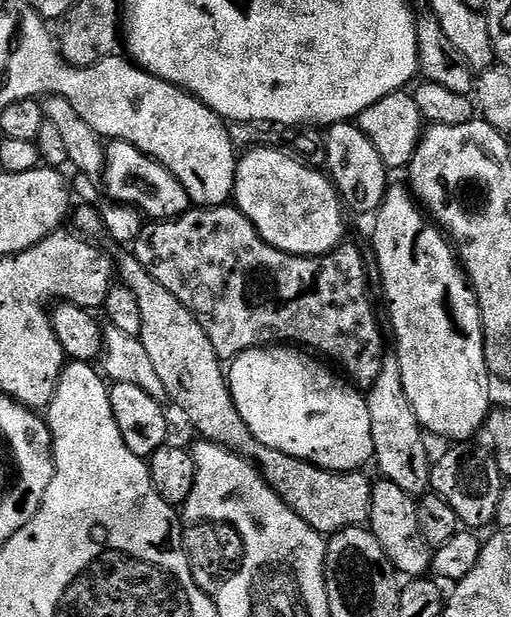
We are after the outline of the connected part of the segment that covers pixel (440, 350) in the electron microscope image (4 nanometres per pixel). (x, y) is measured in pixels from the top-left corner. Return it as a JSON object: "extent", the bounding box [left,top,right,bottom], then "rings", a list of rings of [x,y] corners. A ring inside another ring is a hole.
{"extent":[373,183,492,442],"rings":[[[391,183],[386,189],[382,205],[378,211],[373,213],[374,220],[374,256],[378,259],[378,276],[382,279],[382,292],[386,295],[386,304],[390,307],[390,324],[394,327],[394,344],[398,365],[400,366],[400,378],[404,378],[404,394],[408,394],[408,402],[412,402],[412,410],[416,414],[419,426],[431,436],[442,436],[448,442],[470,442],[475,439],[474,435],[483,431],[487,416],[492,411],[490,404],[490,383],[492,377],[486,365],[486,355],[484,354],[484,330],[482,329],[482,315],[478,299],[474,293],[474,288],[466,278],[466,273],[462,271],[462,265],[454,251],[453,244],[450,243],[445,232],[437,224],[431,222],[425,211],[414,199],[414,193],[409,187]]]}

